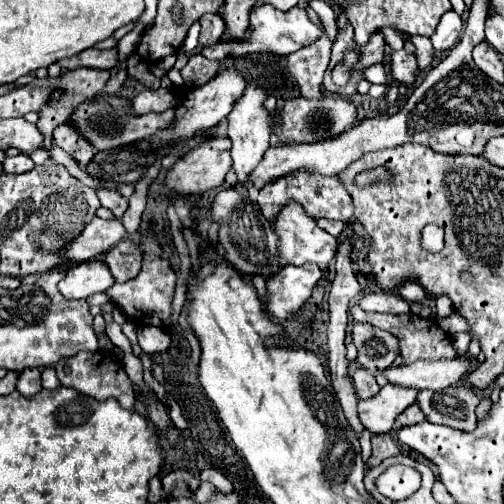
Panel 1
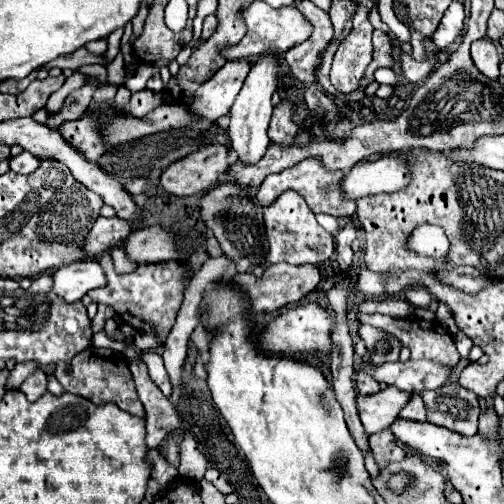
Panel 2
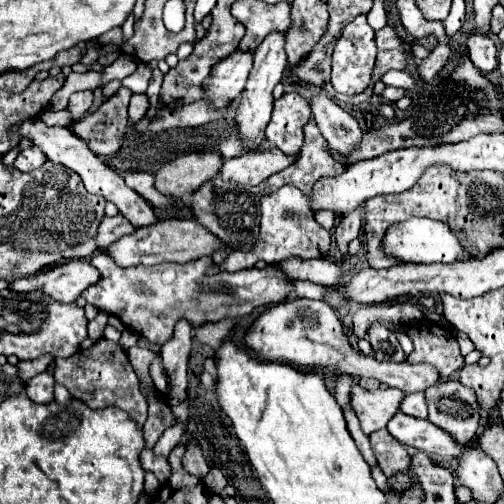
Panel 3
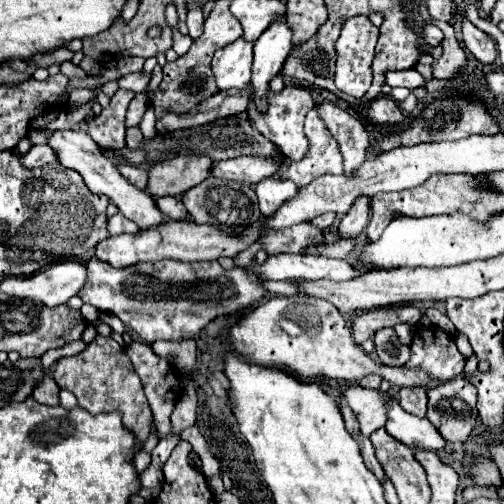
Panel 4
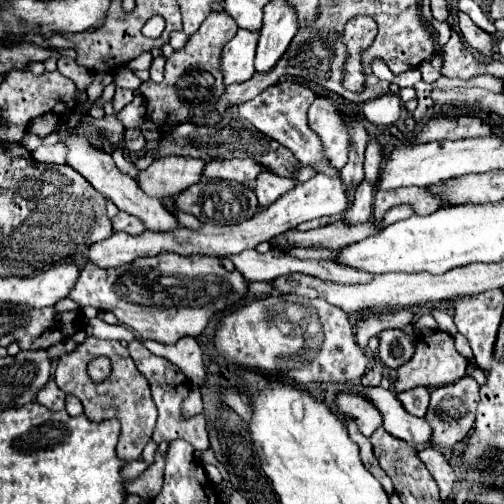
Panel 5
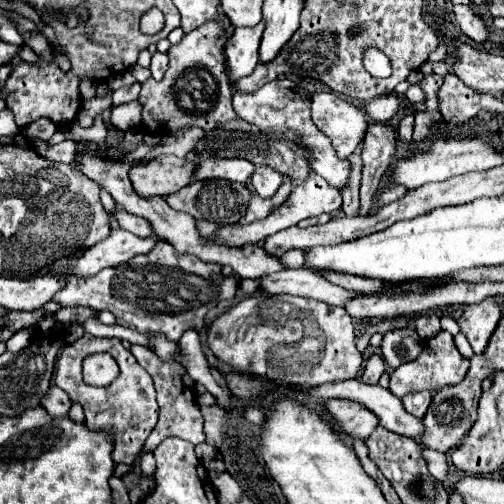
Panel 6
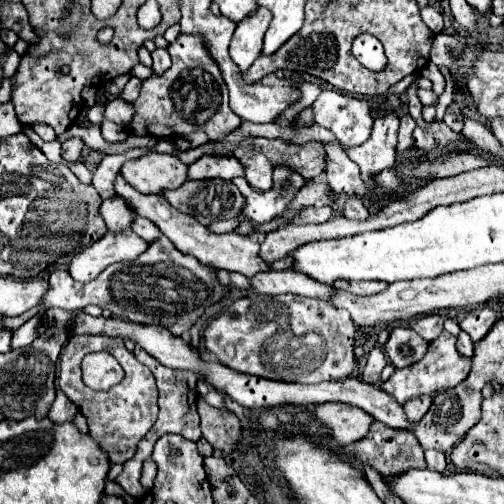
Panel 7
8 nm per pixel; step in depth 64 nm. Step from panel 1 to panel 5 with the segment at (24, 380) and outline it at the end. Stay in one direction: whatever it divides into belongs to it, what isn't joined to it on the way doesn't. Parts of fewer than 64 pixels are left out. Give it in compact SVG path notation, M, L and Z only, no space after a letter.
M50 380L50 382L46 384L46 388L42 388L42 390L36 394L36 400L38 400L42 406L50 408L50 410L62 410L62 408L64 408L64 398L66 398L66 394L56 386L54 380Z

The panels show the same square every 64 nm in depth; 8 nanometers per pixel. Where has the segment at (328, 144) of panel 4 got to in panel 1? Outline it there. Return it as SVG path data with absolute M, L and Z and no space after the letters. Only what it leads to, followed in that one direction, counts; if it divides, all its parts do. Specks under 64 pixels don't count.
M294 172L290 176L284 176L280 180L274 180L270 184L266 184L260 192L258 192L258 206L262 216L270 222L276 220L276 212L280 212L280 208L284 208L284 204L288 204L288 200L296 200L296 204L304 206L304 212L308 212L308 216L312 216L314 220L318 218L330 218L330 220L342 220L348 222L354 206L352 200L348 196L348 192L342 188L342 184L338 182L336 176L328 178L328 176L308 176L304 172Z

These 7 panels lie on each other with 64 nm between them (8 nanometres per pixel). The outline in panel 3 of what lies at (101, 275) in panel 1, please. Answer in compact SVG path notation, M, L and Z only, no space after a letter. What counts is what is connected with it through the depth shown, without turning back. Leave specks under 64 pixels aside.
M68 262L54 266L48 272L40 272L32 278L20 278L10 284L14 292L32 292L42 290L58 302L76 302L76 298L92 284L100 280L100 272L90 262Z

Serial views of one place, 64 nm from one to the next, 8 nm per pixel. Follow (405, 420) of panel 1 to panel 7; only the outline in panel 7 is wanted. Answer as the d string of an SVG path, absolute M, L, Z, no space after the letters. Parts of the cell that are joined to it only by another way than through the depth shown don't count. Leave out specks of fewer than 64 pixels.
M424 394L424 396L418 396L418 398L412 398L412 400L404 402L404 412L406 412L406 416L416 424L416 422L420 422L422 416L428 412L430 404L432 404L432 396L426 396L426 394Z

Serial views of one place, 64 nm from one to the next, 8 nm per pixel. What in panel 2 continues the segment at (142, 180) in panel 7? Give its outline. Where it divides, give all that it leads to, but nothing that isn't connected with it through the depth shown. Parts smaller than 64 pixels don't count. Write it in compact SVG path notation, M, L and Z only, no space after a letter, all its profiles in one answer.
M208 144L200 150L172 162L160 176L160 184L166 192L176 196L192 196L210 190L220 182L220 176L228 172L228 146Z

